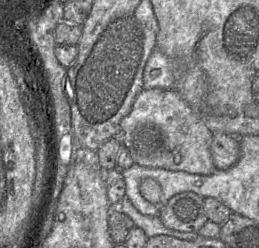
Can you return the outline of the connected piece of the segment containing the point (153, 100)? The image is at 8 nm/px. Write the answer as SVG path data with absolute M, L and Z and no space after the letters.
M176 89L142 90L135 99L131 112L120 122L121 144L127 148L135 164L149 168L210 175L216 170L210 151L212 138L213 133Z

